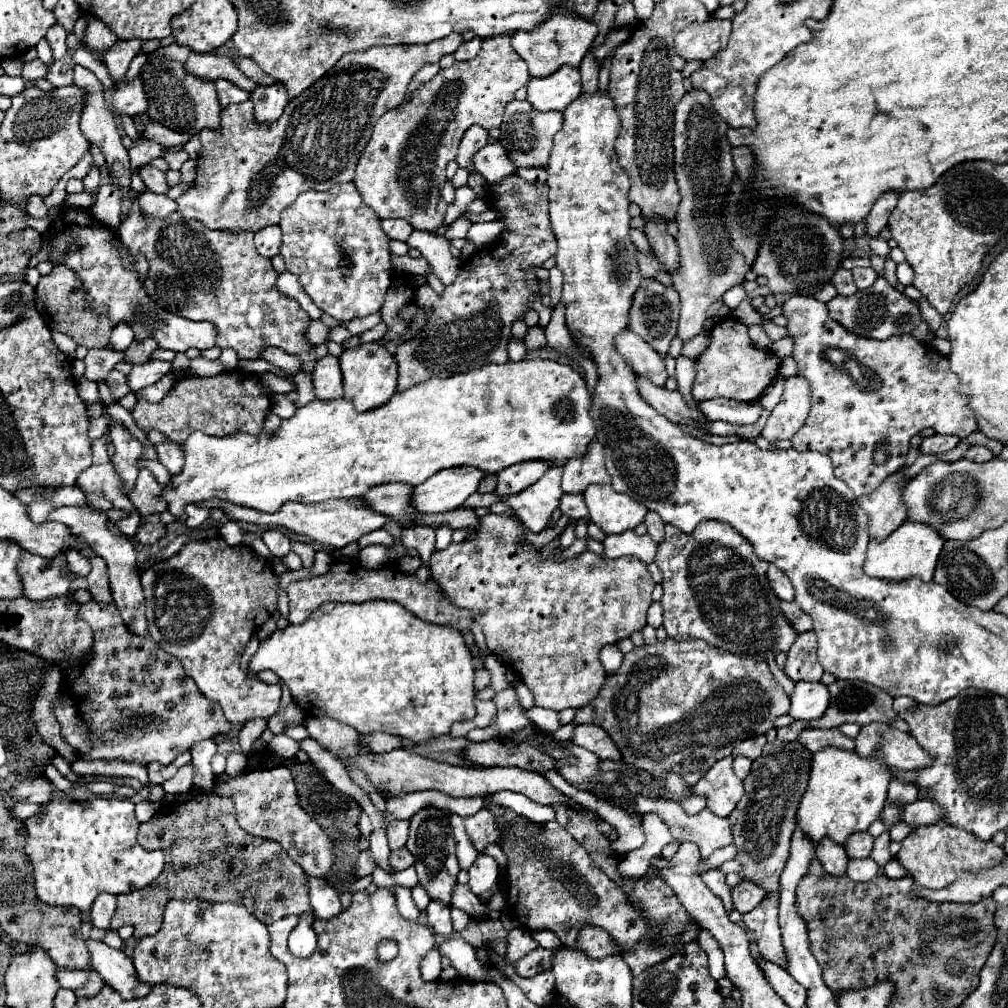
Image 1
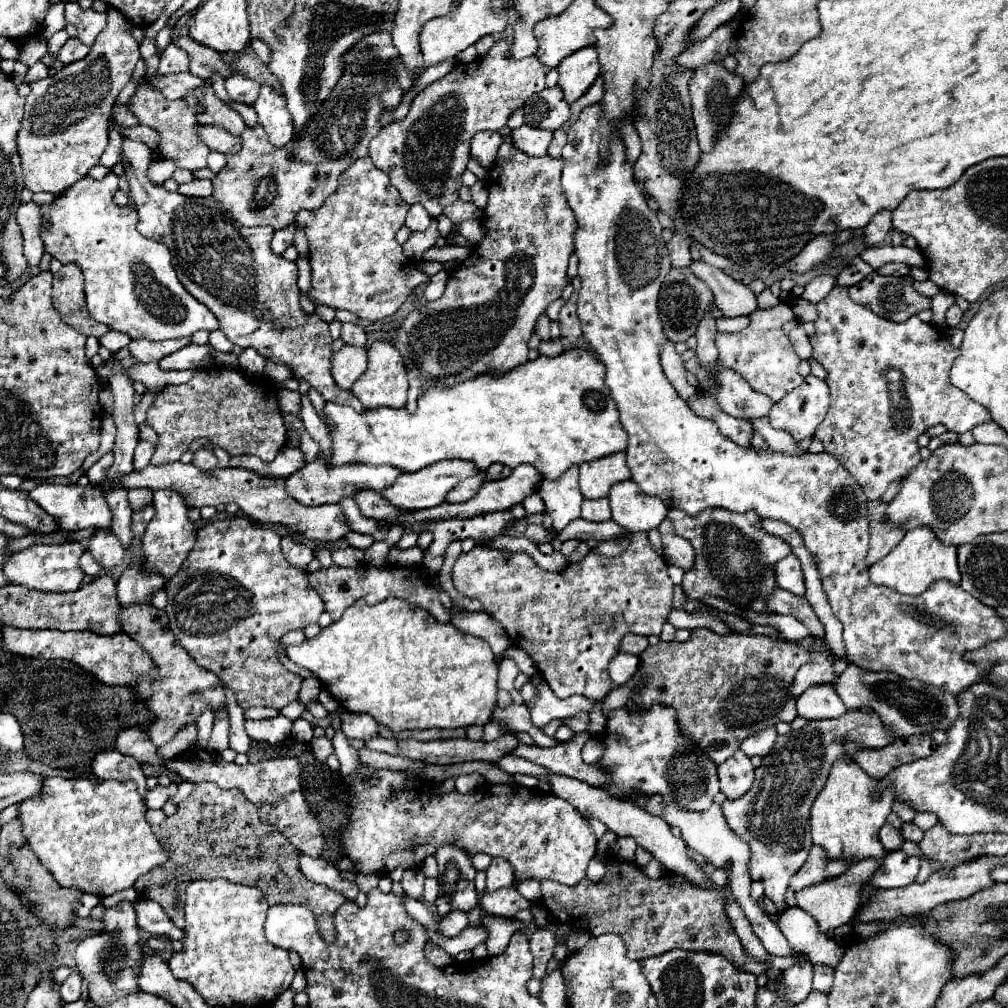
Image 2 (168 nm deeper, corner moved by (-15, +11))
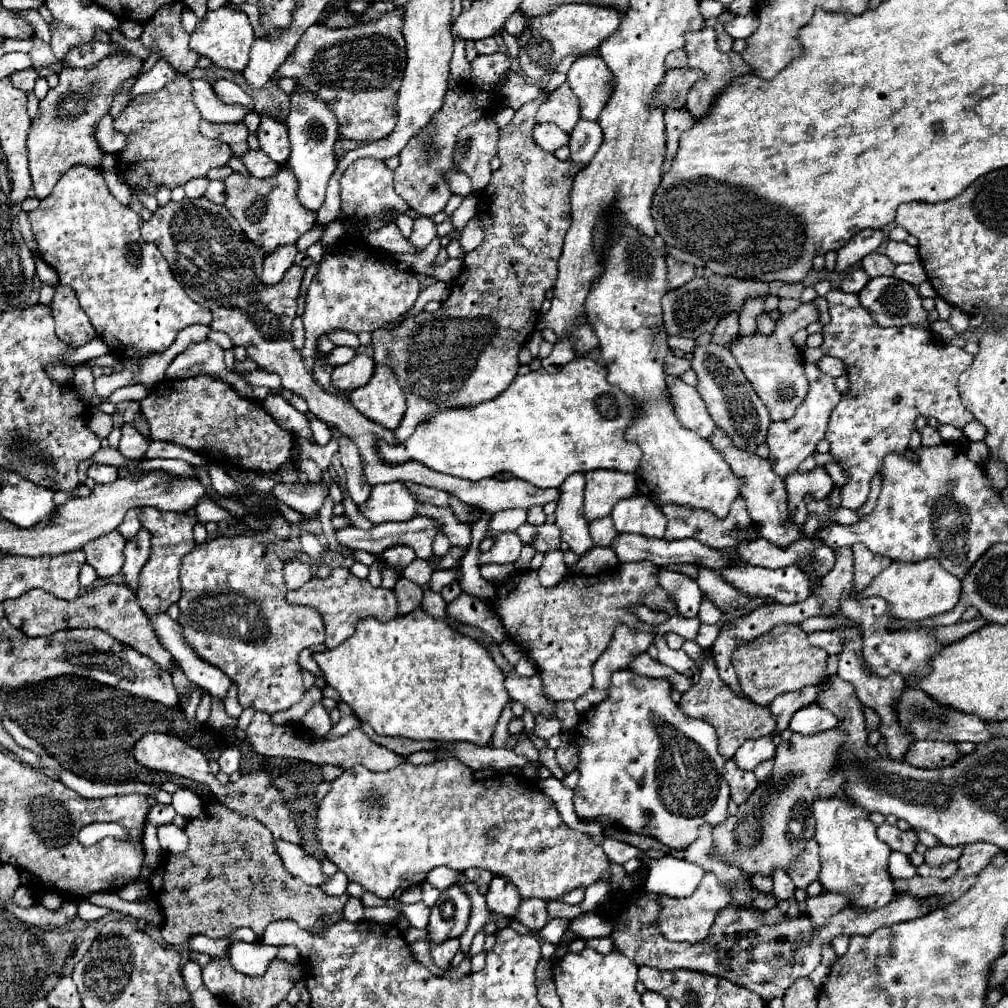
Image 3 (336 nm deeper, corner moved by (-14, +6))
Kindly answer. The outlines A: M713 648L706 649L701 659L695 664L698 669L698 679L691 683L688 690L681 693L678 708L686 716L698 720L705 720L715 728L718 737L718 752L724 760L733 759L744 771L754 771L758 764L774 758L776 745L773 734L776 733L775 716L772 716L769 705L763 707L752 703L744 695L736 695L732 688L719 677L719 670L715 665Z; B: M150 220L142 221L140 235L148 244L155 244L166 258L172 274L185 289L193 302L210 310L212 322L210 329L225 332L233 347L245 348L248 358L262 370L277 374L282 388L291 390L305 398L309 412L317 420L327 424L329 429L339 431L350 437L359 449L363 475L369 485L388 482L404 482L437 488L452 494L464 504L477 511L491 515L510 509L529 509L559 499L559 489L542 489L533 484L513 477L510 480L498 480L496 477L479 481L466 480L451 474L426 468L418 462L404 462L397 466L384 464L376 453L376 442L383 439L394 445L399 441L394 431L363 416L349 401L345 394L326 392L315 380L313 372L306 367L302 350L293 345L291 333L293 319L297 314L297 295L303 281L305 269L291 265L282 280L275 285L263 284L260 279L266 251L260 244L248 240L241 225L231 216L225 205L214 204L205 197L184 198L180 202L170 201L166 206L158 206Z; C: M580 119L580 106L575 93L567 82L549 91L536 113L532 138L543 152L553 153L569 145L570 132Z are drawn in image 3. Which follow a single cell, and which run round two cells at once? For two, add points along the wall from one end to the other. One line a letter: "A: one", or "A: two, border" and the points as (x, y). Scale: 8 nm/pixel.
A: two, border (772, 735), (762, 735), (747, 739), (736, 750), (732, 756), (733, 758)
B: one
C: two, border (536, 124), (544, 122), (555, 123), (569, 133)

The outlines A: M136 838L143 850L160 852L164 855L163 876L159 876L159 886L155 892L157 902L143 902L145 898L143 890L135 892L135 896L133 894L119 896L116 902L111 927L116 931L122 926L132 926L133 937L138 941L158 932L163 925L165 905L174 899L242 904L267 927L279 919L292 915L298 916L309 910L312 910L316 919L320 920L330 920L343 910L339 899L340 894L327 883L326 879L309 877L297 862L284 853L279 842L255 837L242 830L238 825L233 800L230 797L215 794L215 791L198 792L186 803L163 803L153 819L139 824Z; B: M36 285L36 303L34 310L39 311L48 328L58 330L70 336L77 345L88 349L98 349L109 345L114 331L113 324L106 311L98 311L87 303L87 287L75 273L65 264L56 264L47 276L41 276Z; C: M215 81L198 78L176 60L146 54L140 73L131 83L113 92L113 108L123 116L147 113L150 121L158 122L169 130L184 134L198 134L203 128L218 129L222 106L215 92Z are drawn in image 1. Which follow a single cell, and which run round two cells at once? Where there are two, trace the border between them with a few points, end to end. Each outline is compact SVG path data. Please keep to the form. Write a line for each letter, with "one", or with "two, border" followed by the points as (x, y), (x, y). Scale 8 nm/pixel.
A: two, border (309, 877), (307, 881), (308, 897), (309, 905), (312, 909)
B: one
C: two, border (139, 76), (147, 103), (146, 112)

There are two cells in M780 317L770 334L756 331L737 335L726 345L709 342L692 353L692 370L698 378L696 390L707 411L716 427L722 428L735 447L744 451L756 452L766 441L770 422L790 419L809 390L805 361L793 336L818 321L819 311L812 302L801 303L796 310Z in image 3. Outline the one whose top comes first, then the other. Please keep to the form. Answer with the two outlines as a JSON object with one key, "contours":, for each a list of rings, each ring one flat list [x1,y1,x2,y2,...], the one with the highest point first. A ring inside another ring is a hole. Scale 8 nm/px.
{"contours":[[[812,302,801,303,796,310,789,314,782,313,780,317,775,320,774,330,770,334,761,334,756,331,748,335,737,335,735,339,726,344,726,348,734,356,745,378,753,385,756,394,765,404,772,421,790,419,809,390,809,382,804,369,805,361,793,336,798,330,805,329,811,322,818,321,819,311]],[[709,342,705,346,698,346,692,354,692,370,698,378,696,390,705,402,716,427,724,430,728,439,735,443,736,448,756,452,760,444,766,441,768,426,772,420,765,404,753,389,753,385,745,378,726,345]]]}

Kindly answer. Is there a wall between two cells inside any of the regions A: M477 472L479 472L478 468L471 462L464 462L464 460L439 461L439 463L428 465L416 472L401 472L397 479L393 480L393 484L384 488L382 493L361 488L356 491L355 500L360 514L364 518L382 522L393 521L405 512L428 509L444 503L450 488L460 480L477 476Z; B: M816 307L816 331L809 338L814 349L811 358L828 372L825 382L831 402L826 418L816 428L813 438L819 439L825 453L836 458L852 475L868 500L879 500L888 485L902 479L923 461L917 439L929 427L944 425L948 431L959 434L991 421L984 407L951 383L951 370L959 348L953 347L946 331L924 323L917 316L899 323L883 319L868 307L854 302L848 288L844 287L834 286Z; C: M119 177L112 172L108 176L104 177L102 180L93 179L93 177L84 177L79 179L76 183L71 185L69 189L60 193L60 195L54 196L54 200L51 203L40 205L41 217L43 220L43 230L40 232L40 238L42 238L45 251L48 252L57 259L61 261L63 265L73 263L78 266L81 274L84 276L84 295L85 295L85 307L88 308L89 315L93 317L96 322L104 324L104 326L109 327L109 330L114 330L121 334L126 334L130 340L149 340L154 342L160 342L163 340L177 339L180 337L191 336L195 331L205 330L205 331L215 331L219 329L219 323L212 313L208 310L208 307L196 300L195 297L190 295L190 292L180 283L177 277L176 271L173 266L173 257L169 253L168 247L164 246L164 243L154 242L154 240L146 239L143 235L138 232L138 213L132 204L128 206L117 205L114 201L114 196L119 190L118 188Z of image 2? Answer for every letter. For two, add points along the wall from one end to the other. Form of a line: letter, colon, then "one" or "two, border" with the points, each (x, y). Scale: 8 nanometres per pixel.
A: two, border (381, 493), (381, 496), (387, 502), (404, 512)
B: one
C: one

